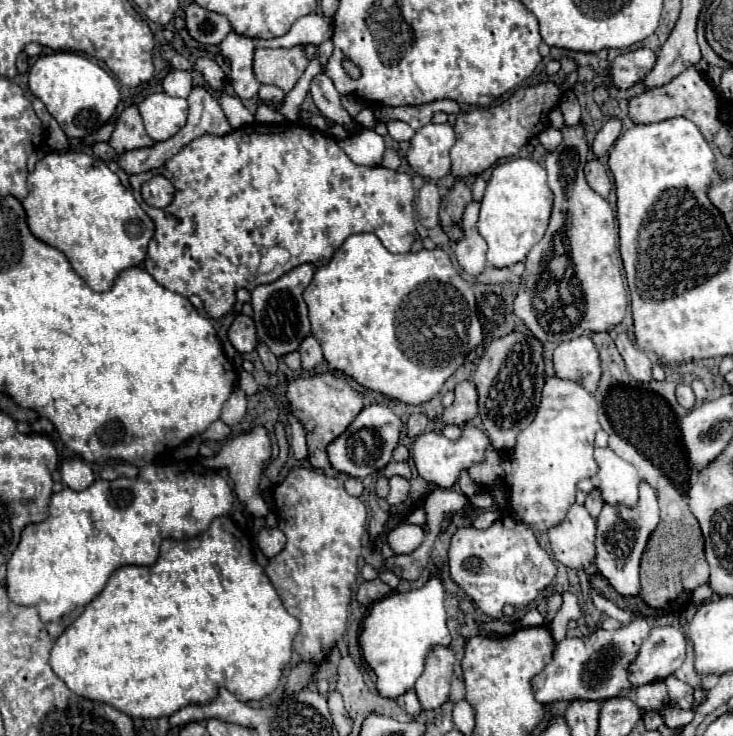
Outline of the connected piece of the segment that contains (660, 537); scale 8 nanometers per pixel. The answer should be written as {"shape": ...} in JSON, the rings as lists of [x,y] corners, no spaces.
{"shape":[[[658,483],[658,501],[660,501],[660,523],[658,529],[648,539],[646,551],[640,563],[640,597],[654,609],[666,605],[682,591],[694,591],[696,587],[708,581],[708,565],[704,559],[704,539],[700,525],[688,509],[686,499],[676,489],[660,489]]]}

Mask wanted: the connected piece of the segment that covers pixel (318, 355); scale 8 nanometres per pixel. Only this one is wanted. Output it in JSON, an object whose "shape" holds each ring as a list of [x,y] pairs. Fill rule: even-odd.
{"shape":[[[308,335],[308,337],[302,341],[302,345],[300,345],[298,351],[300,351],[300,355],[302,355],[302,369],[306,369],[306,371],[314,369],[318,363],[324,361],[322,347],[320,347],[320,343],[316,341],[316,337],[312,337],[312,335]]]}

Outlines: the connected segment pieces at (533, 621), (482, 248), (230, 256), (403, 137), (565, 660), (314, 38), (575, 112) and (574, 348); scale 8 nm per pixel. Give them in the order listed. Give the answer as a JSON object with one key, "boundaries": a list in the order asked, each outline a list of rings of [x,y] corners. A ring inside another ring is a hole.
{"boundaries":[[[[531,608],[521,619],[523,628],[541,626],[545,622],[537,608]]],[[[472,201],[462,219],[464,237],[456,243],[456,259],[460,267],[470,275],[480,275],[486,267],[486,241],[476,231],[476,221],[480,213],[480,203]]],[[[254,123],[254,125],[248,125],[248,127],[240,127],[238,131],[232,131],[228,135],[202,135],[198,139],[194,139],[190,145],[182,147],[174,157],[170,157],[170,161],[166,161],[160,169],[156,171],[148,171],[148,173],[142,173],[142,175],[132,175],[130,177],[130,185],[132,185],[132,195],[134,199],[140,203],[140,207],[148,213],[148,217],[154,221],[156,225],[156,233],[154,233],[154,241],[156,241],[156,247],[148,247],[148,253],[146,253],[146,259],[144,259],[144,269],[166,289],[174,291],[174,293],[180,293],[184,297],[190,297],[190,295],[198,295],[202,301],[204,301],[204,309],[210,317],[218,319],[222,315],[226,315],[232,307],[234,307],[234,293],[238,289],[248,289],[248,291],[254,291],[254,287],[258,287],[260,283],[272,283],[278,275],[258,275],[256,269],[258,269],[258,263],[260,263],[260,257],[270,249],[270,247],[284,247],[290,251],[290,261],[284,265],[284,271],[290,271],[302,263],[312,263],[316,267],[324,267],[330,263],[334,251],[354,233],[374,233],[382,245],[390,251],[390,253],[408,253],[414,239],[416,239],[416,227],[414,227],[414,189],[412,189],[412,177],[406,175],[406,173],[398,173],[398,171],[390,171],[386,167],[360,167],[360,165],[354,165],[346,153],[336,145],[336,141],[328,135],[322,135],[320,131],[312,129],[312,127],[306,127],[306,125],[294,125],[294,123],[278,123],[278,125],[260,125],[260,123]],[[156,175],[162,175],[166,179],[172,181],[172,185],[176,187],[176,193],[174,193],[174,201],[164,207],[164,209],[156,209],[156,207],[150,207],[146,205],[142,199],[140,199],[140,185],[142,181],[148,181]]],[[[388,121],[386,125],[388,125],[390,137],[396,139],[396,141],[410,141],[410,139],[414,137],[414,133],[416,133],[416,131],[414,131],[408,123],[404,123],[404,121]]],[[[644,617],[634,619],[630,625],[624,625],[616,631],[594,631],[586,639],[563,639],[556,644],[552,661],[532,679],[534,699],[542,705],[550,705],[558,699],[610,699],[630,689],[630,681],[626,681],[626,665],[630,657],[638,653],[638,645],[648,637],[650,625]]],[[[304,15],[300,17],[292,29],[280,39],[253,39],[257,48],[292,48],[295,45],[314,45],[318,47],[322,41],[332,37],[332,21],[324,15]]],[[[572,91],[566,93],[566,97],[560,101],[560,111],[564,115],[564,121],[566,125],[576,125],[580,121],[580,105],[578,105],[578,99]]],[[[582,335],[560,343],[554,349],[554,371],[558,379],[574,381],[592,393],[598,387],[600,377],[600,359],[592,339]]]]}

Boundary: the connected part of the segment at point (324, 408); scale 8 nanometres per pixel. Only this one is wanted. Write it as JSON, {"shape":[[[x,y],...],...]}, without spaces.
{"shape":[[[336,373],[312,375],[312,377],[296,377],[288,383],[286,399],[290,403],[292,415],[302,423],[308,439],[308,461],[316,469],[330,469],[332,463],[328,459],[328,445],[338,439],[346,427],[356,419],[356,415],[364,407],[364,399],[358,391],[350,387],[350,383]]]}

